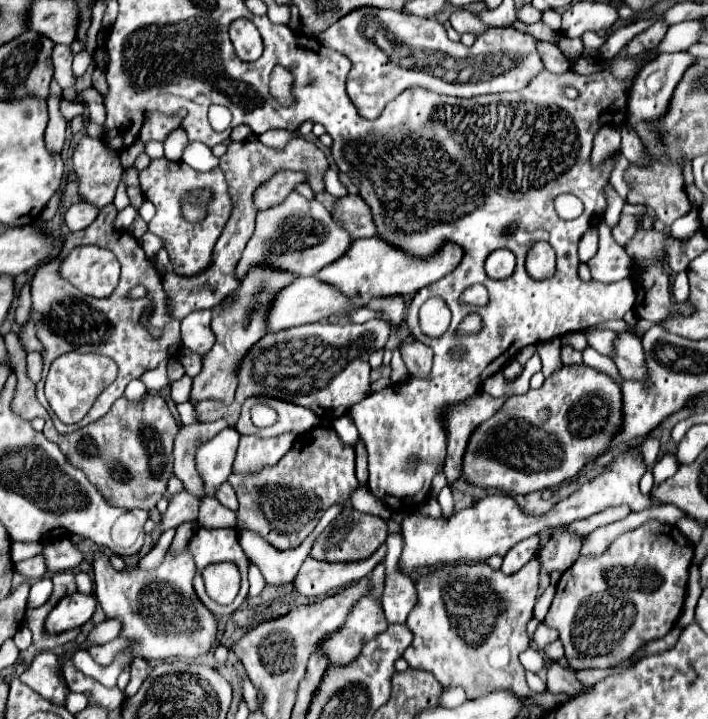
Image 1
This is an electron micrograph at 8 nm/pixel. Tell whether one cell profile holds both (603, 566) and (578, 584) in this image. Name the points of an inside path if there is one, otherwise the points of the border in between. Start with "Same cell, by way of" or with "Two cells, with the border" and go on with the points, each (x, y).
Same cell, by way of (589, 570)

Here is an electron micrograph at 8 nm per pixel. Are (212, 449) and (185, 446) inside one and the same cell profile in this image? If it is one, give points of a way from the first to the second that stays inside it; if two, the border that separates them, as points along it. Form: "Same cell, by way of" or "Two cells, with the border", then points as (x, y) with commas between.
Two cells, with the border (206, 497), (204, 481), (200, 479), (199, 471), (196, 471), (196, 447), (197, 444), (203, 443), (206, 439), (214, 438), (219, 432), (228, 427)

